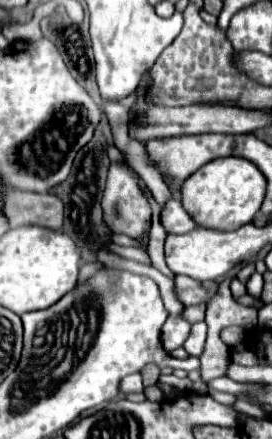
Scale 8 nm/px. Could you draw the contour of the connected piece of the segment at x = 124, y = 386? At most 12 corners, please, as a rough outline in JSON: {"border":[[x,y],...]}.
{"border":[[140,374],[126,376],[120,392],[143,392]]}

